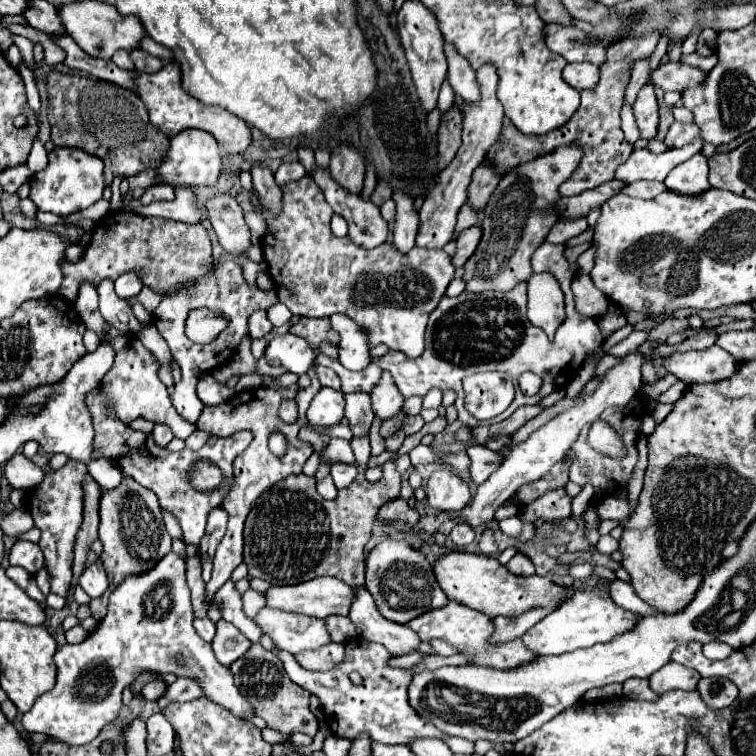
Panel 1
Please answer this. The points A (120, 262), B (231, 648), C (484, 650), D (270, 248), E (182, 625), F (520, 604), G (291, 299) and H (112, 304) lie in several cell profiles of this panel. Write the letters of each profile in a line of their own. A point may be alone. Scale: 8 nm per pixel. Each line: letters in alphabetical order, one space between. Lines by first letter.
A
B
C
D G
E
F
H

